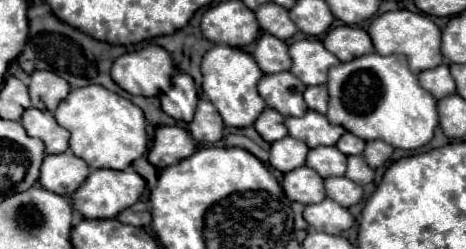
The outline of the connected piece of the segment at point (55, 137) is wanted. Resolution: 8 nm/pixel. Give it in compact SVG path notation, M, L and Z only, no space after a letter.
M29 108L21 122L29 136L41 138L45 142L47 154L61 154L69 150L69 132L55 122L51 112Z

